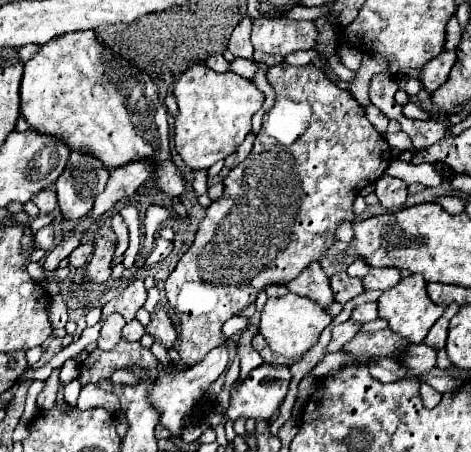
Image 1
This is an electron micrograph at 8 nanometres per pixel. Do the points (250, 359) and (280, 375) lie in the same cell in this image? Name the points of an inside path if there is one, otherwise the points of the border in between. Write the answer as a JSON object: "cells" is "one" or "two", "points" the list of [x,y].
{"cells":"two","points":[[232,389],[237,389],[238,385],[242,384],[242,381],[255,368],[259,368],[259,366],[261,366],[261,364],[264,363]]}

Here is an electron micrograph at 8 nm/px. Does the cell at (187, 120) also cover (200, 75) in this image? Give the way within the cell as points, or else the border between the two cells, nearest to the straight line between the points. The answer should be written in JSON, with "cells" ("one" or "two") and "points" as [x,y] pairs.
{"cells":"one","points":[[184,95]]}

